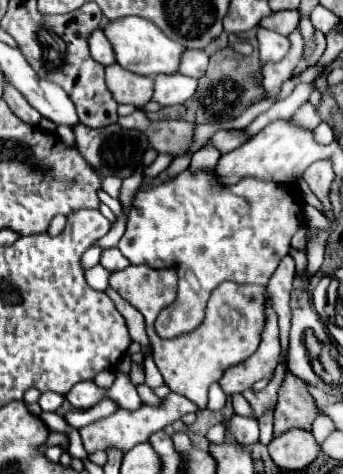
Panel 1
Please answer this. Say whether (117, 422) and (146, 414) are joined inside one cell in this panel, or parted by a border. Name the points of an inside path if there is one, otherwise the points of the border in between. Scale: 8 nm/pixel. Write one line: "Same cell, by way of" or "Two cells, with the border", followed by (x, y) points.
Same cell, by way of (132, 422)

